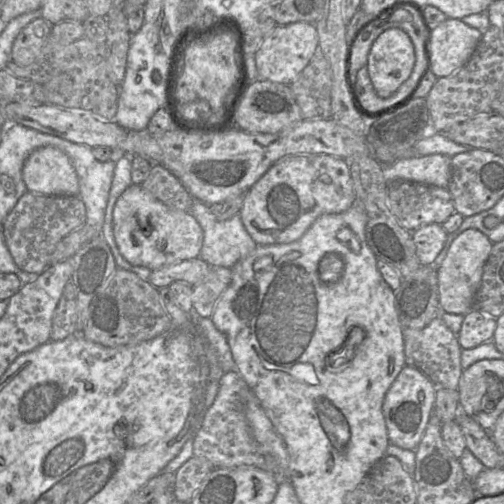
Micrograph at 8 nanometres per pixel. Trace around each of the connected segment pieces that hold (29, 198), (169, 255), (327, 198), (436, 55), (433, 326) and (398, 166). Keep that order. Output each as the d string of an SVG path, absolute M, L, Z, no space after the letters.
M27 191L3 221L5 243L16 265L24 272L41 274L49 265L56 245L69 233L86 223L86 208L78 196L49 196Z
M133 183L115 203L113 231L119 252L126 261L151 271L198 258L204 238L201 226L190 212L168 207L141 185Z
M296 154L281 158L245 193L241 220L257 245L287 244L301 238L323 214L338 214L355 202L346 160L328 154Z
M446 18L440 24L433 26L426 70L429 68L437 78L452 75L467 62L481 35L481 31L469 27L459 19Z
M440 316L422 329L403 329L405 363L423 372L437 388L457 390L463 368L461 346Z
M442 154L415 156L383 166L386 182L413 181L447 188L450 179L451 158Z

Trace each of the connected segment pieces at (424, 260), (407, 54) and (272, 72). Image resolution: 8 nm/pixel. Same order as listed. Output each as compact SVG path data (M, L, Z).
M442 224L422 225L410 232L420 264L432 265L447 240Z
M398 28L382 32L373 42L366 67L375 92L383 98L391 96L409 77L415 62L414 48L409 36Z
M308 22L277 25L261 42L254 54L256 68L261 80L284 85L291 84L308 65L319 49L316 26Z

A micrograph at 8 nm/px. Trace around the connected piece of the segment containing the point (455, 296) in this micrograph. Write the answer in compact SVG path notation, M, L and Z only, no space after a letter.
M467 229L451 243L445 259L437 270L440 307L444 312L465 315L474 308L474 296L480 285L483 267L493 243L481 231Z

